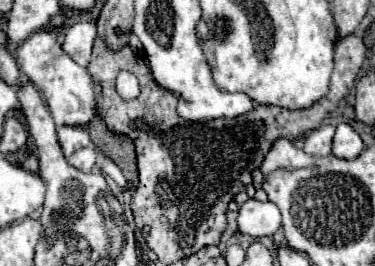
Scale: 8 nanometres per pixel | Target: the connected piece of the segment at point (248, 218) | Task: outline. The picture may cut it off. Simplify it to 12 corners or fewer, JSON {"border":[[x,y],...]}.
{"border":[[248,200],[238,210],[238,232],[254,238],[280,228],[272,202]]}

